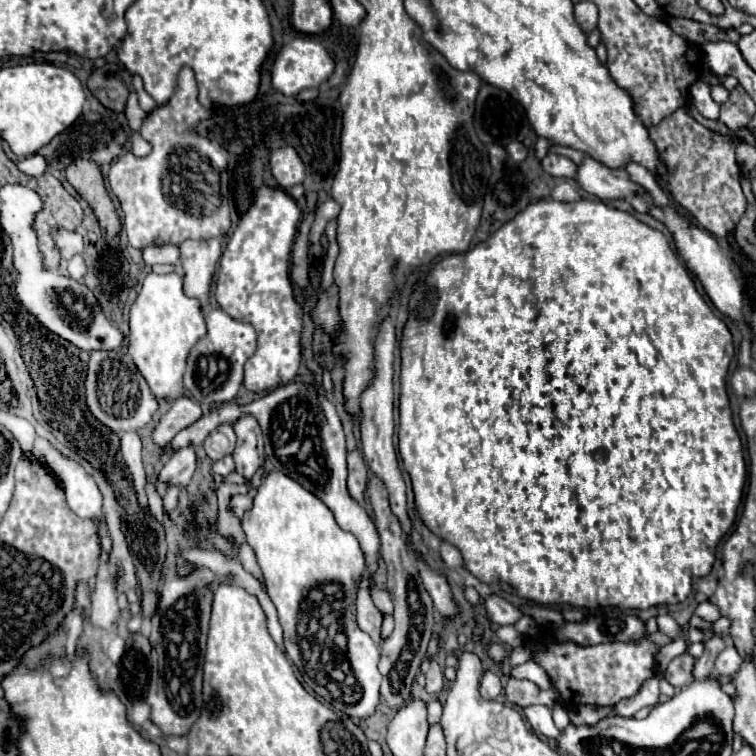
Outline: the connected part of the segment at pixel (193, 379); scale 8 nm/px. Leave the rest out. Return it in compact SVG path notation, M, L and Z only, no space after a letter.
M223 309L207 311L207 333L195 343L187 357L183 387L197 403L225 403L233 401L243 383L243 365L255 353L257 333L251 323L233 319Z

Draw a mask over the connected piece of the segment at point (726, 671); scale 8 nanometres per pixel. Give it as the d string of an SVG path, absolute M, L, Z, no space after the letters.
M727 647L725 651L719 653L719 657L715 661L715 669L717 669L719 675L735 675L739 671L741 663L743 663L743 659L737 653L737 649L735 647Z

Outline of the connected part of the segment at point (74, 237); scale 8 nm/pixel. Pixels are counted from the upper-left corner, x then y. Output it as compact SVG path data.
M55 227L51 235L53 235L53 241L59 247L63 259L69 259L69 257L81 253L81 249L83 249L83 237L77 231L69 231L65 227Z

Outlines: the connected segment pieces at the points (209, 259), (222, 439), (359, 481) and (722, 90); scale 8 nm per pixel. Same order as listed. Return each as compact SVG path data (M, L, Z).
M201 239L201 241L183 241L181 265L185 273L185 291L191 297L197 297L203 307L209 305L209 283L213 279L217 261L221 257L219 239Z
M219 425L215 431L211 431L207 435L207 439L203 441L203 447L207 451L207 455L217 461L225 455L229 455L235 449L235 431L231 425Z
M353 449L353 451L347 453L347 465L349 465L349 479L347 479L349 493L351 493L353 499L357 499L361 503L369 471L367 471L367 465L365 465L359 449Z
M717 83L717 85L711 85L711 97L715 103L725 103L729 99L729 89L723 85L723 83Z

